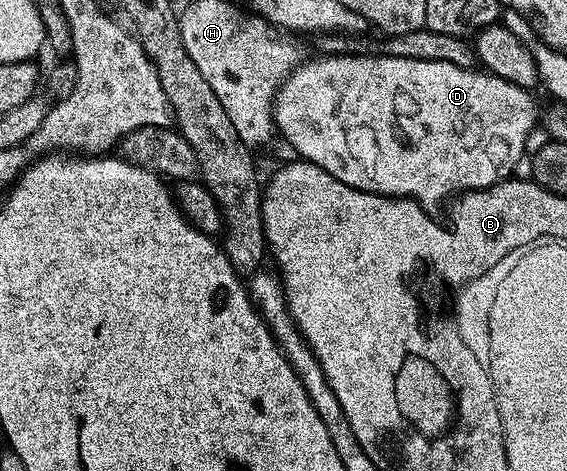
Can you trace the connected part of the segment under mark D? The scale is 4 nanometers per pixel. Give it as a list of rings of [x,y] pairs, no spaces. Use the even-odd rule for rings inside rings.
[[[385,54],[367,55],[319,55],[319,60],[307,59],[298,65],[280,87],[274,96],[274,126],[281,139],[295,147],[297,155],[309,164],[320,166],[332,174],[340,182],[352,186],[356,190],[371,192],[377,196],[392,196],[405,198],[419,204],[426,212],[434,214],[436,210],[451,198],[463,192],[475,192],[487,188],[500,181],[513,177],[516,162],[527,155],[526,143],[534,132],[534,127],[540,124],[540,108],[534,101],[534,92],[529,88],[521,88],[499,76],[491,76],[485,70],[477,67],[461,68],[452,66],[452,62],[424,62],[420,58],[400,58]]]

